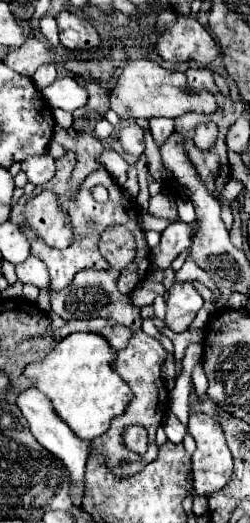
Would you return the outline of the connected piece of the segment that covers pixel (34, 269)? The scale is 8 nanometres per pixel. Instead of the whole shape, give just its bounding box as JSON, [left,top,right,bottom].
[17,256,51,292]

